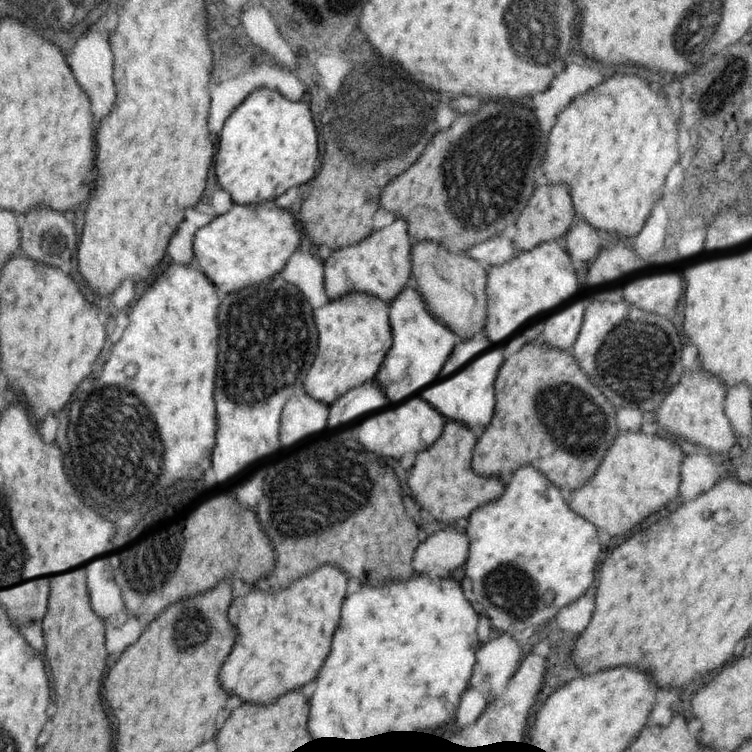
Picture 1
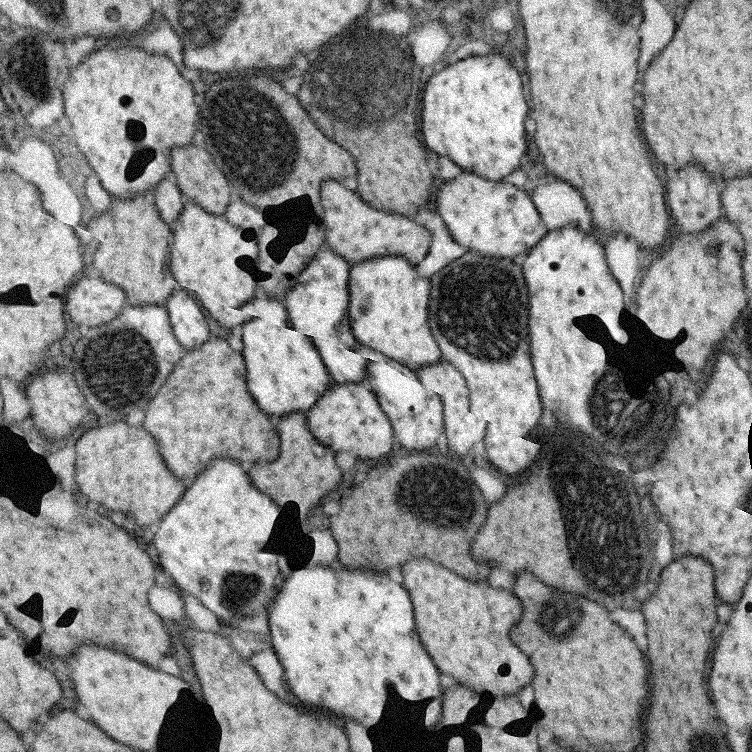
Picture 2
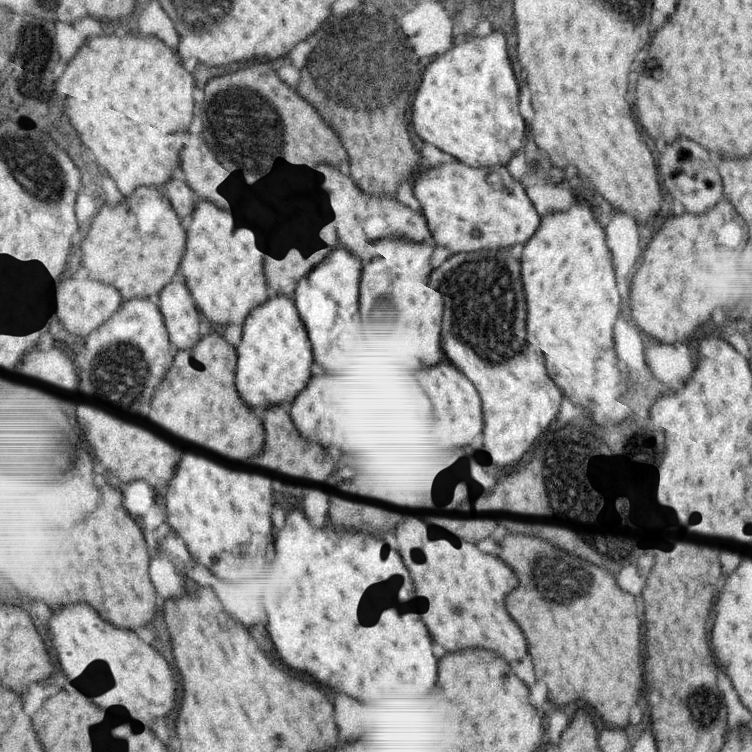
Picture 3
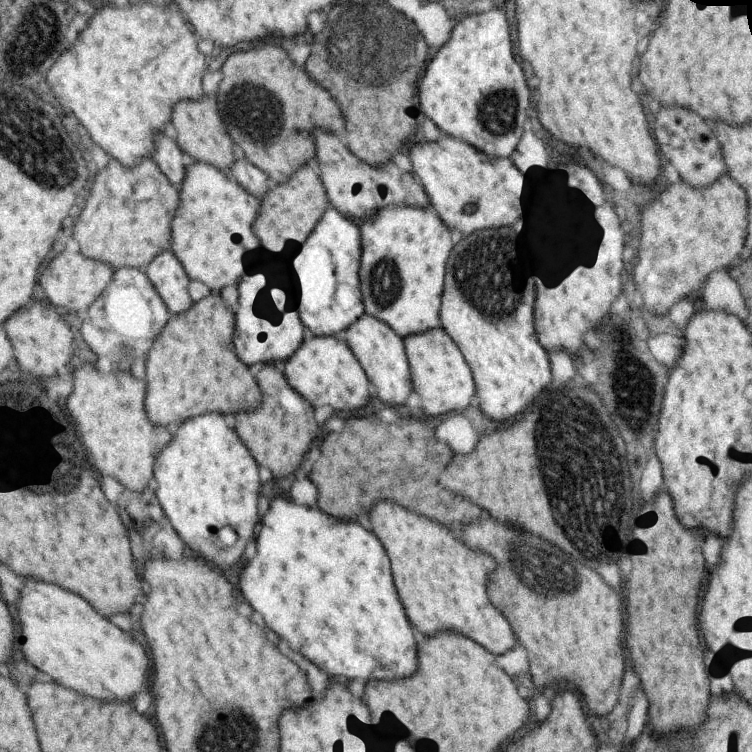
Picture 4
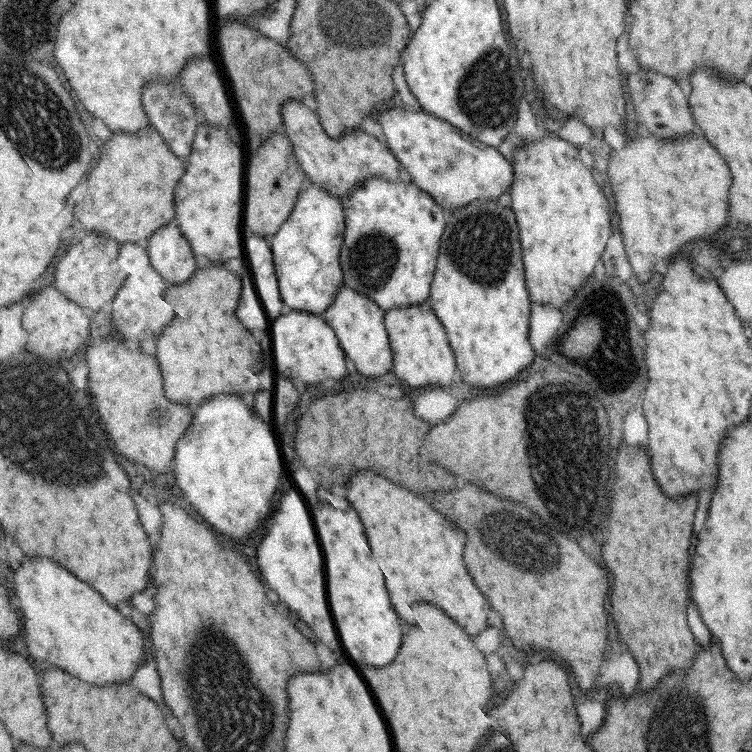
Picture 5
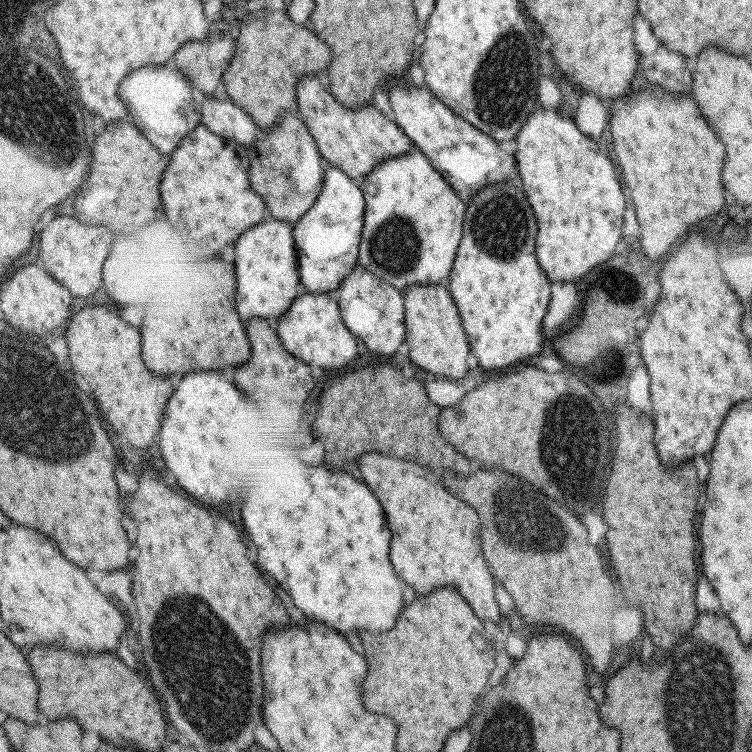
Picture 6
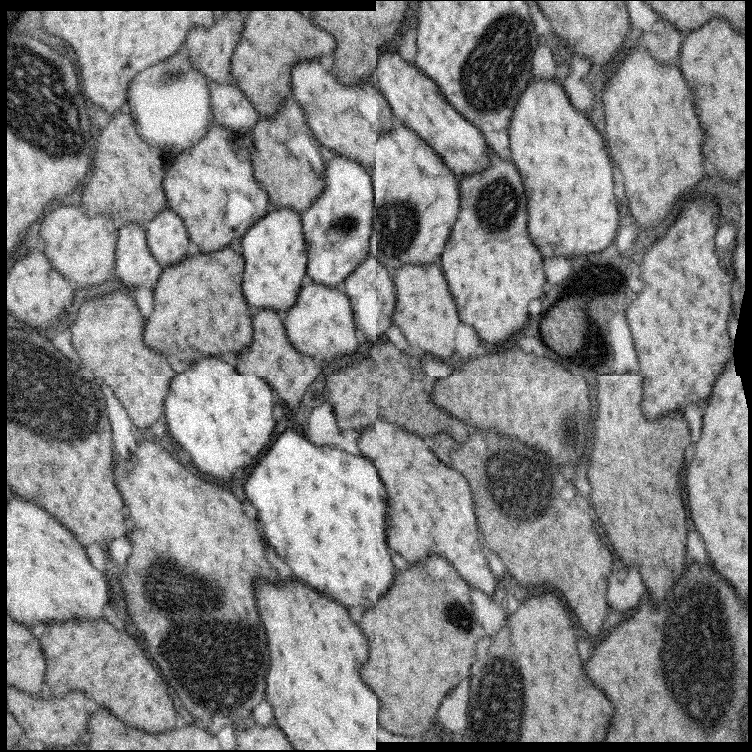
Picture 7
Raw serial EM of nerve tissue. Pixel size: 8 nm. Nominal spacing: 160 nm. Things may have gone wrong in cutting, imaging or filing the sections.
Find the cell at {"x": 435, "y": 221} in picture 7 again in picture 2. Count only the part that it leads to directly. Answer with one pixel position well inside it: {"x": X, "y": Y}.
{"x": 389, "y": 299}

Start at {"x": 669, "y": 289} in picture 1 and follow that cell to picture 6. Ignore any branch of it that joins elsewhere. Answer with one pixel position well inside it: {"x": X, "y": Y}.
{"x": 75, "y": 254}

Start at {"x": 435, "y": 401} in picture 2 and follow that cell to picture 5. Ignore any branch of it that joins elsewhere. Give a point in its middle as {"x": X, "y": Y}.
{"x": 359, "y": 322}

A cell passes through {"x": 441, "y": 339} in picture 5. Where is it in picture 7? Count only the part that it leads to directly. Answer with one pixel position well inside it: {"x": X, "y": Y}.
{"x": 425, "y": 311}

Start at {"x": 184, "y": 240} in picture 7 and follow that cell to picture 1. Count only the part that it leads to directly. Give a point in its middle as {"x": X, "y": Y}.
{"x": 562, "y": 321}

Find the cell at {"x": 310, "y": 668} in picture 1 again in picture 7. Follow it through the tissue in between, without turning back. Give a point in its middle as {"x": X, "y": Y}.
{"x": 429, "y": 510}

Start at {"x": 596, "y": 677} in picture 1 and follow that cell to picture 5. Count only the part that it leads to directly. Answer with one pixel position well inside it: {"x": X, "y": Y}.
{"x": 68, "y": 623}

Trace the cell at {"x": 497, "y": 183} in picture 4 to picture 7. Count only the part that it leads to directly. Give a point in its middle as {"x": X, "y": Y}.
{"x": 415, "y": 101}

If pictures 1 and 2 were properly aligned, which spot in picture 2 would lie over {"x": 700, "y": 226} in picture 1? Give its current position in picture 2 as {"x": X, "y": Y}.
{"x": 50, "y": 204}

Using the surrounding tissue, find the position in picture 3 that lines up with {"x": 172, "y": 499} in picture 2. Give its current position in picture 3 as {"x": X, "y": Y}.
{"x": 176, "y": 480}

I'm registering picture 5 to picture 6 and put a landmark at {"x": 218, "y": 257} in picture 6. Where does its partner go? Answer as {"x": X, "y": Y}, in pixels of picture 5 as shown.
{"x": 226, "y": 246}

